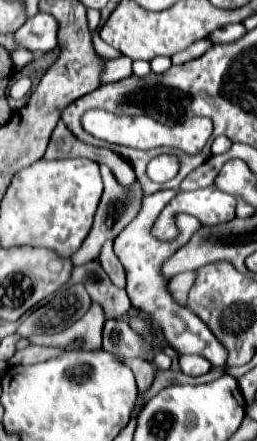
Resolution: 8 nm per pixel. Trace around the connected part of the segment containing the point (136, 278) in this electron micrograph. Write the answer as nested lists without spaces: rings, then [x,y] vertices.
[[[161,190],[161,192],[155,192],[153,196],[143,198],[137,217],[133,222],[129,222],[125,226],[125,230],[115,238],[115,254],[121,260],[125,274],[127,274],[125,290],[131,300],[131,306],[139,314],[143,314],[143,320],[147,322],[151,332],[161,334],[163,340],[171,348],[175,348],[179,354],[199,354],[199,356],[207,358],[215,368],[223,368],[225,360],[227,360],[225,348],[213,336],[213,332],[207,328],[207,324],[189,310],[189,306],[181,306],[173,300],[171,292],[167,290],[171,278],[165,278],[165,274],[161,272],[163,262],[167,262],[181,246],[185,246],[189,242],[189,238],[191,238],[189,232],[187,232],[187,236],[179,236],[173,242],[159,242],[153,236],[149,236],[149,228],[152,228],[157,216],[176,194],[174,190]]]

